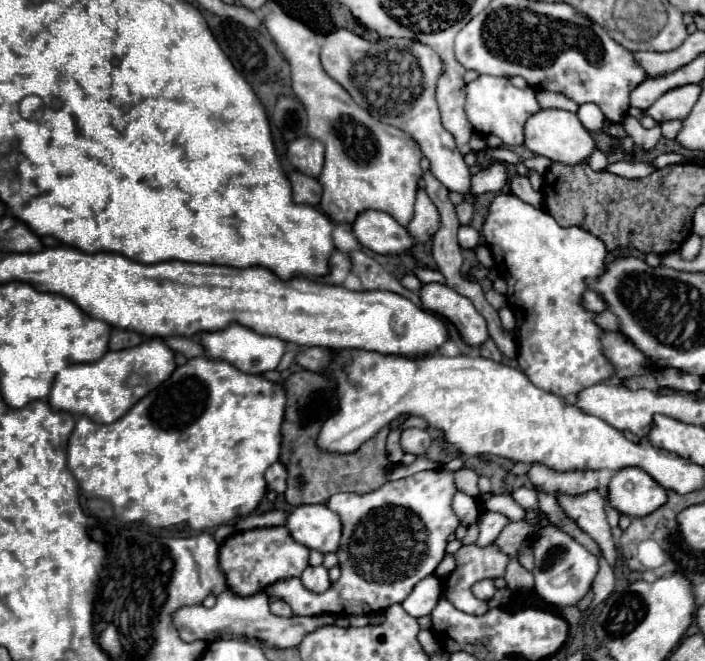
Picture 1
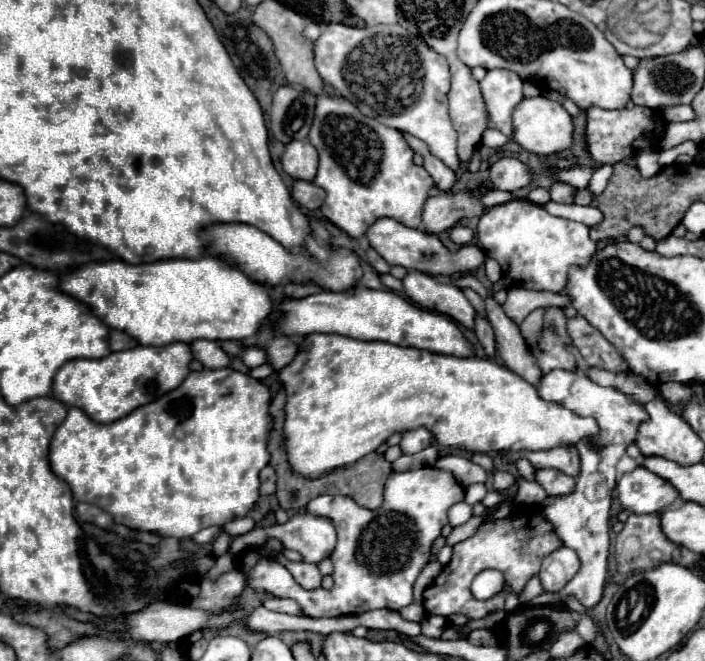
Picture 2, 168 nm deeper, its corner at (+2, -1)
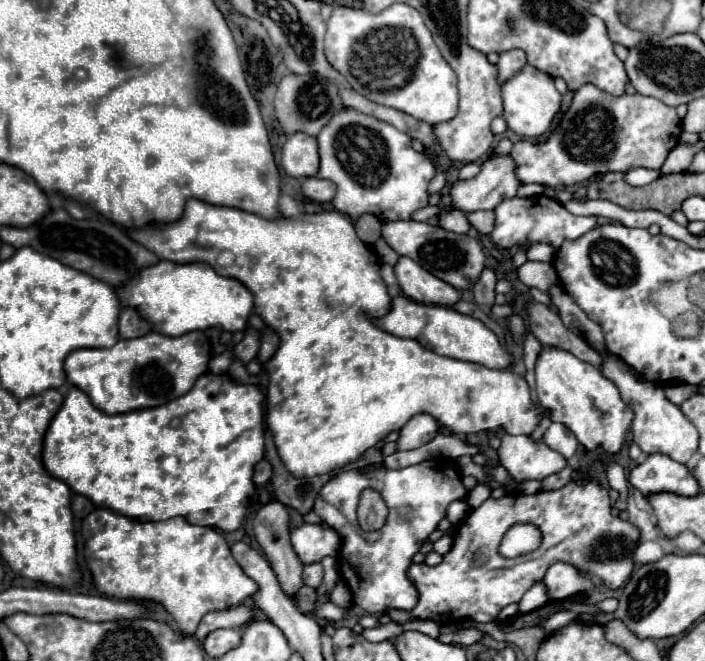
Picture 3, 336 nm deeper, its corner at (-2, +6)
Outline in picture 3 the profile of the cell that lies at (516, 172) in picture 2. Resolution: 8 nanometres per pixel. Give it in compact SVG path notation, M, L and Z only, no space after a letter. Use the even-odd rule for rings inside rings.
M584 84L584 88L574 92L572 106L548 142L516 142L510 156L516 164L514 174L520 184L572 186L592 180L598 172L622 172L634 166L660 168L668 152L678 144L680 132L682 122L676 108L640 94L608 96L594 84Z

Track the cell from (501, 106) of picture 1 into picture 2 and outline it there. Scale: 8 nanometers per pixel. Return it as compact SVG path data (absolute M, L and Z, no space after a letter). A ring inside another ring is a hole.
M492 69L480 81L482 95L488 109L488 127L500 129L504 135L512 135L510 115L522 101L522 79L514 71Z

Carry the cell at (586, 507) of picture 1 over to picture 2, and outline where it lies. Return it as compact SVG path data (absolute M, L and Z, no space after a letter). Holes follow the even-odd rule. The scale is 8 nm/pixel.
M534 469L536 481L544 487L548 495L566 495L574 491L576 479L570 475L564 475L562 471L552 471L552 469Z

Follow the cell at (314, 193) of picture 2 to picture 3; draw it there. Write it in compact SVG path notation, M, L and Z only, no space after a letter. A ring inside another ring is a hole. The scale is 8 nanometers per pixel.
M304 178L302 180L302 194L314 202L330 202L336 192L336 186L330 180L322 178Z

